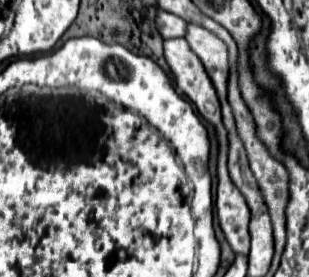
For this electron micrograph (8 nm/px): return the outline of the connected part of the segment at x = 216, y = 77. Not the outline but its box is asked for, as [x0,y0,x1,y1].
[184,24,234,120]

